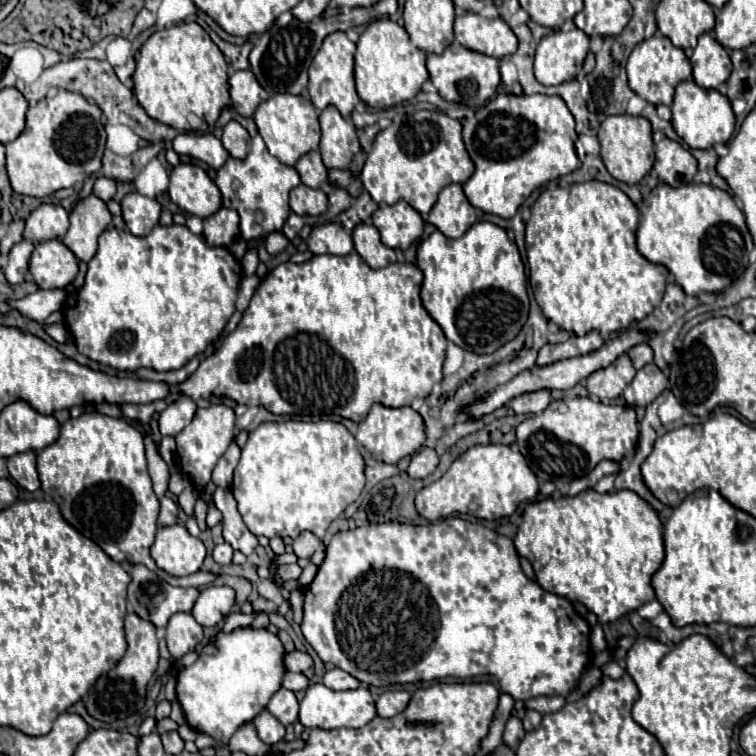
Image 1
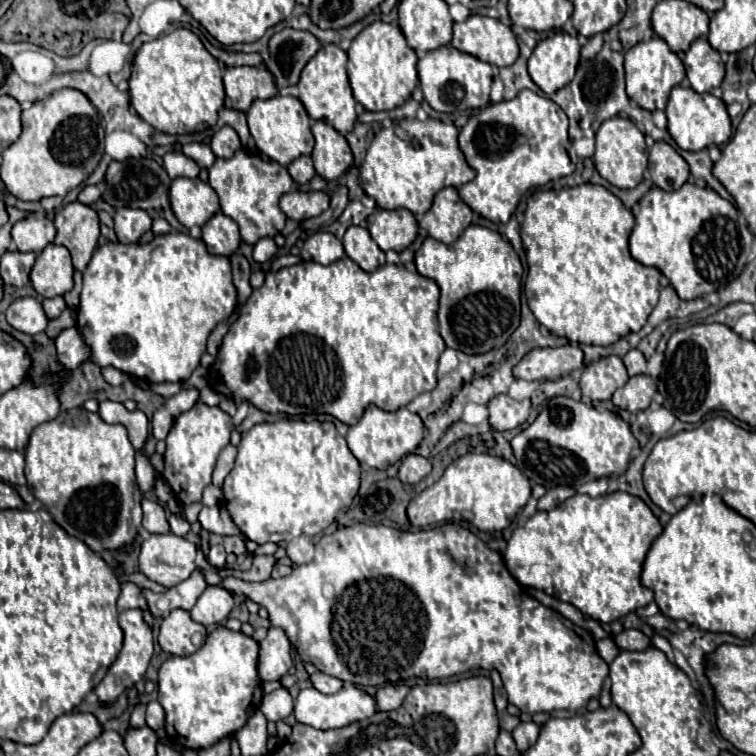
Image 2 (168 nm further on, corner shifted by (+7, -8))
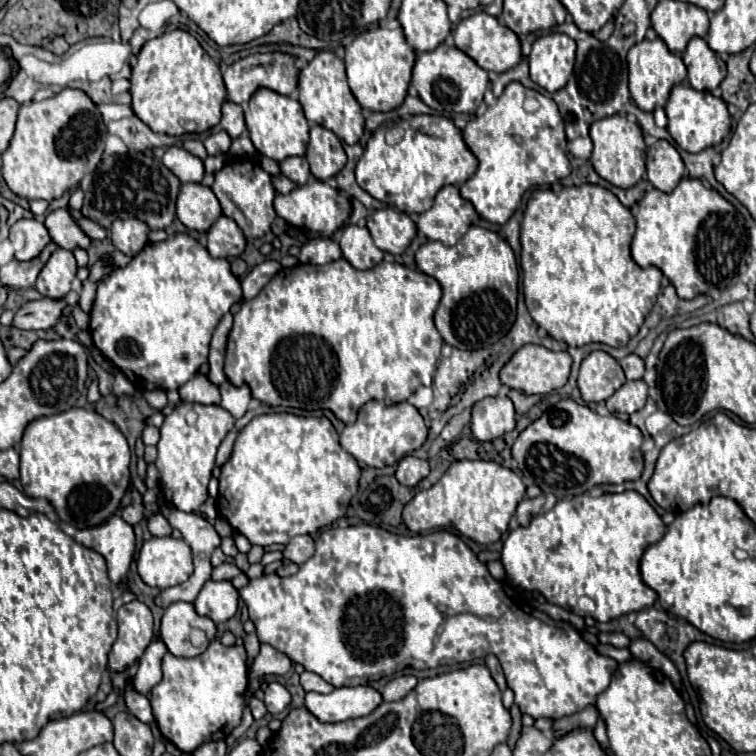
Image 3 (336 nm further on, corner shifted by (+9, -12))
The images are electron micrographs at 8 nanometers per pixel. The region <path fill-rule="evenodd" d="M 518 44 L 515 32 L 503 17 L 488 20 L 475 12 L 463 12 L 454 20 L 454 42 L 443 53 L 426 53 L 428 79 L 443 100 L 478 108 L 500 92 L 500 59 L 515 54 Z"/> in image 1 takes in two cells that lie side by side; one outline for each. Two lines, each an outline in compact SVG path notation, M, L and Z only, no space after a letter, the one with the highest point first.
M463 12L454 20L454 41L496 59L511 57L519 40L503 17L488 20L475 12Z
M456 41L451 42L443 53L426 53L428 79L437 89L439 96L449 103L462 104L474 109L485 105L500 92L499 62L500 59L469 50Z

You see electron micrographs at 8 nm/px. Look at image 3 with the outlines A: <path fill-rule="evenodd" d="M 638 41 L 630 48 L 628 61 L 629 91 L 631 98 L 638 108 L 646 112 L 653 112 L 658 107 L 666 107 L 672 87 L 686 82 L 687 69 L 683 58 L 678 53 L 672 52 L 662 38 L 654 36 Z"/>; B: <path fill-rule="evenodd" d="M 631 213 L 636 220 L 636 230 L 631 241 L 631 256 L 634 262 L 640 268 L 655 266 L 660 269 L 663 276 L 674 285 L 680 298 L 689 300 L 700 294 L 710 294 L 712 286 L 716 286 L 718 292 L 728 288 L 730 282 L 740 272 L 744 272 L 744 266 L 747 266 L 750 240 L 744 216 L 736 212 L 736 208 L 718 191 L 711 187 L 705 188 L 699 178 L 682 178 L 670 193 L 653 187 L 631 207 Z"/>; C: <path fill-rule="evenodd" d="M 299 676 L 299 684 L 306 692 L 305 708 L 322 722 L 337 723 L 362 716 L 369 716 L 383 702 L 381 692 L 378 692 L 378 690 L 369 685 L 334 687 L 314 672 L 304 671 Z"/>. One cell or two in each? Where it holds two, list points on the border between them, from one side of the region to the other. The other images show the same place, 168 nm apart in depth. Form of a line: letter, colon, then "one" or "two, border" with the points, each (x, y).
A: one
B: one
C: two, border (334, 689), (327, 693), (318, 691), (308, 691), (306, 693)

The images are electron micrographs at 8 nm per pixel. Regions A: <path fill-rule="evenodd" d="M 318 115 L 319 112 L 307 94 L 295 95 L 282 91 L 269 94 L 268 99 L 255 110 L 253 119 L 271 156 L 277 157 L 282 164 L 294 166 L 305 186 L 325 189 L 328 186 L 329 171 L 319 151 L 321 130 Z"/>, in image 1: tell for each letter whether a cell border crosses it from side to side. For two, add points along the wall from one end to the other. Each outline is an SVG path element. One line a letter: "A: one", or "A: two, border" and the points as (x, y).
A: two, border (318, 150), (312, 149), (305, 153), (294, 164), (294, 167)

